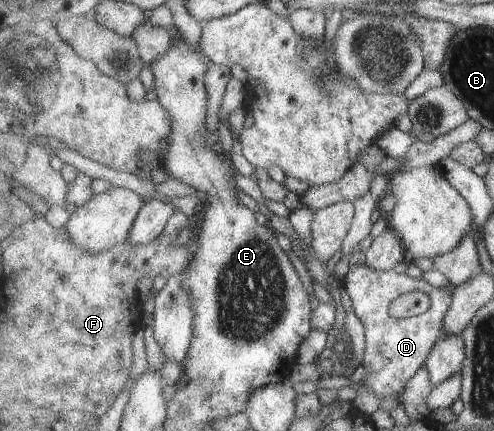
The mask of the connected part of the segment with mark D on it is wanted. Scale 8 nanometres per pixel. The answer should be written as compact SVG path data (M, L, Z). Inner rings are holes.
M364 263L363 265L353 266L345 277L344 286L353 303L353 309L356 315L366 326L366 351L364 354L363 365L367 368L367 375L361 381L364 385L363 390L374 394L380 400L388 396L397 396L399 392L405 392L407 383L417 374L417 371L424 367L432 348L439 342L444 333L444 320L448 312L452 309L454 303L454 293L447 287L437 287L428 283L424 278L416 279L412 276L396 273L394 270L387 272L374 271ZM419 290L427 293L432 299L431 307L422 315L416 318L397 319L389 313L389 307L394 299L399 295Z

